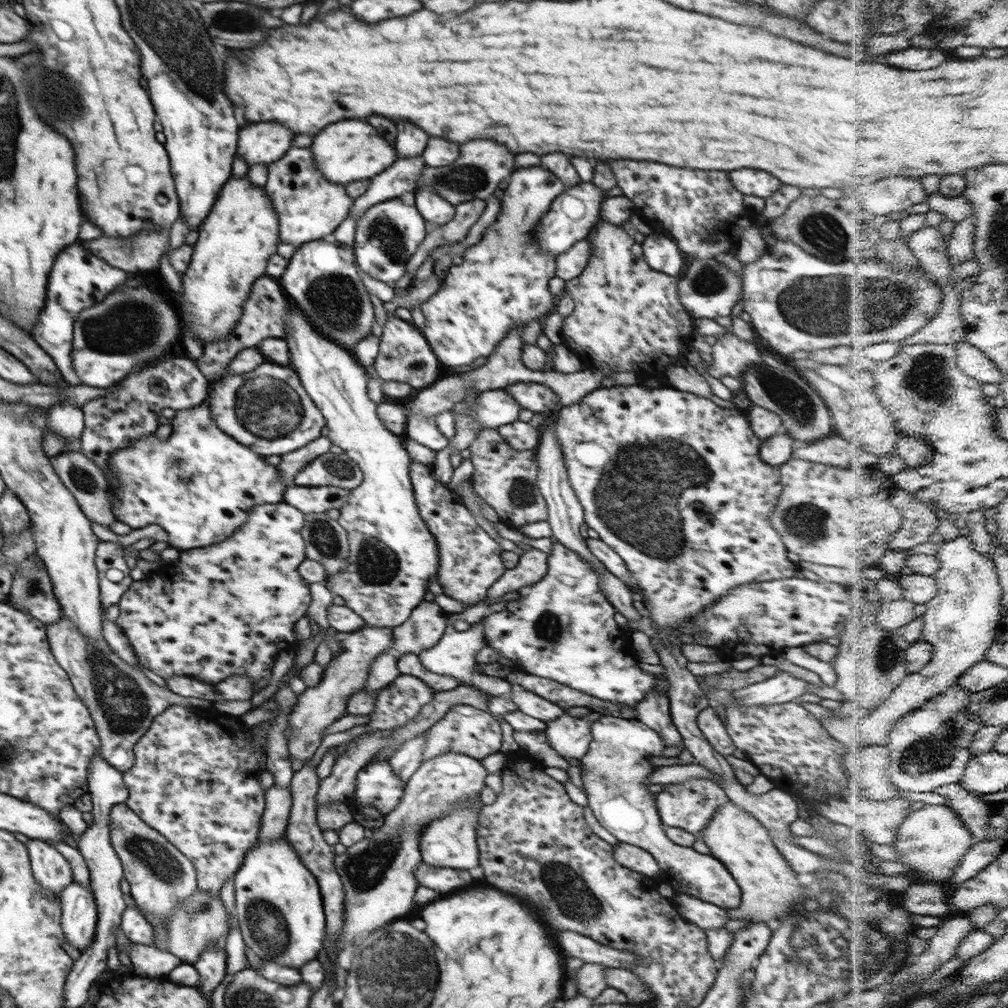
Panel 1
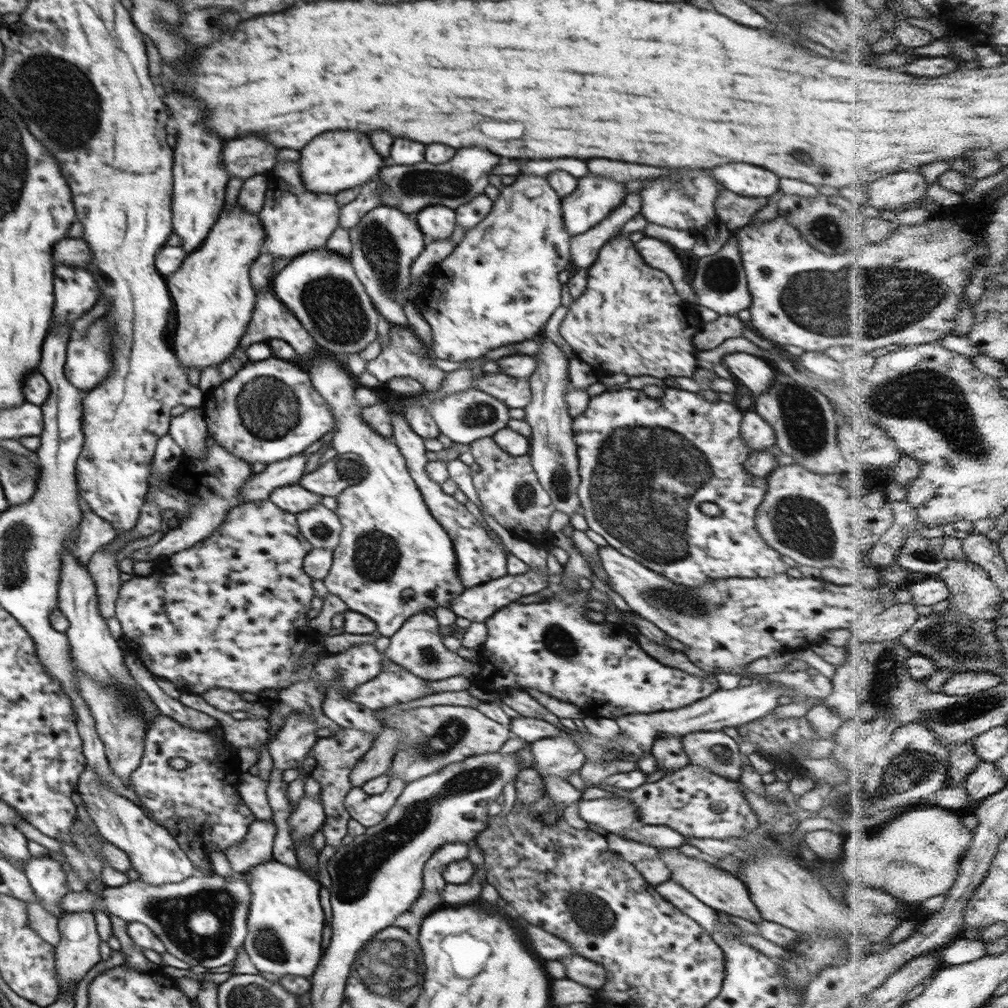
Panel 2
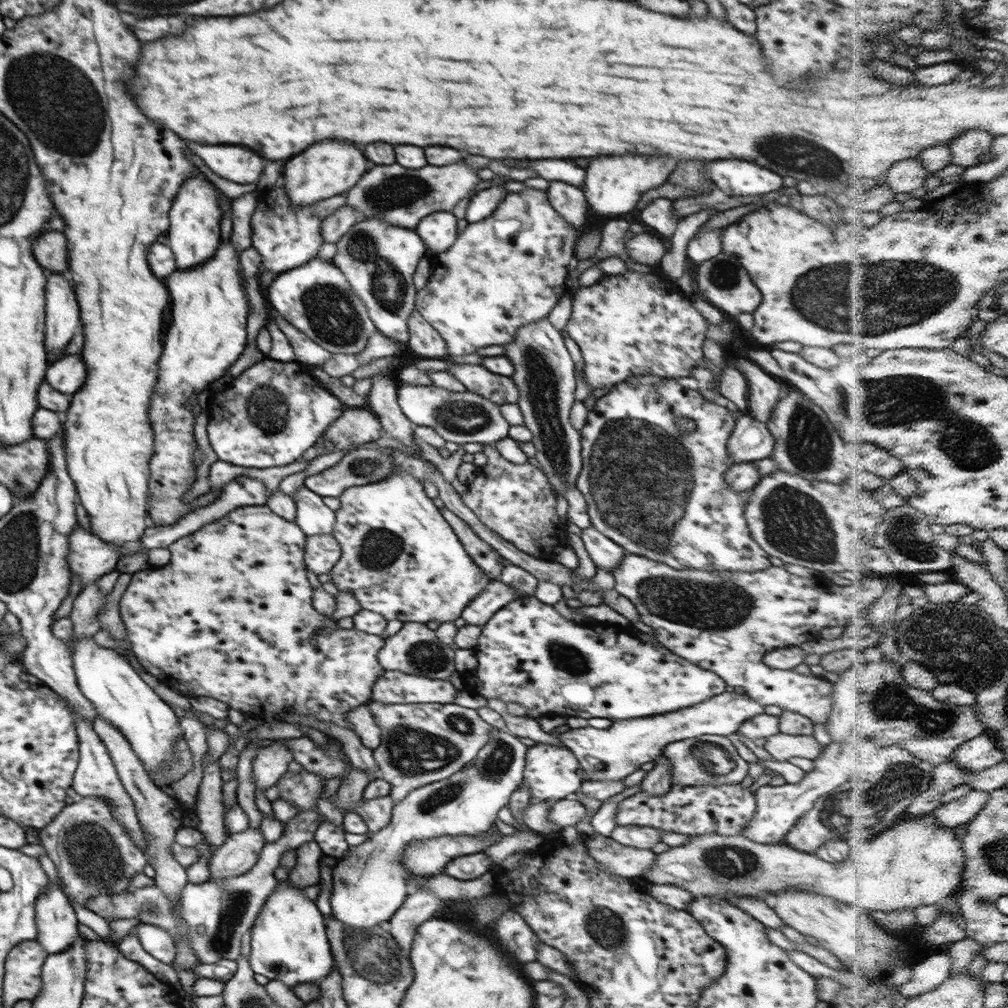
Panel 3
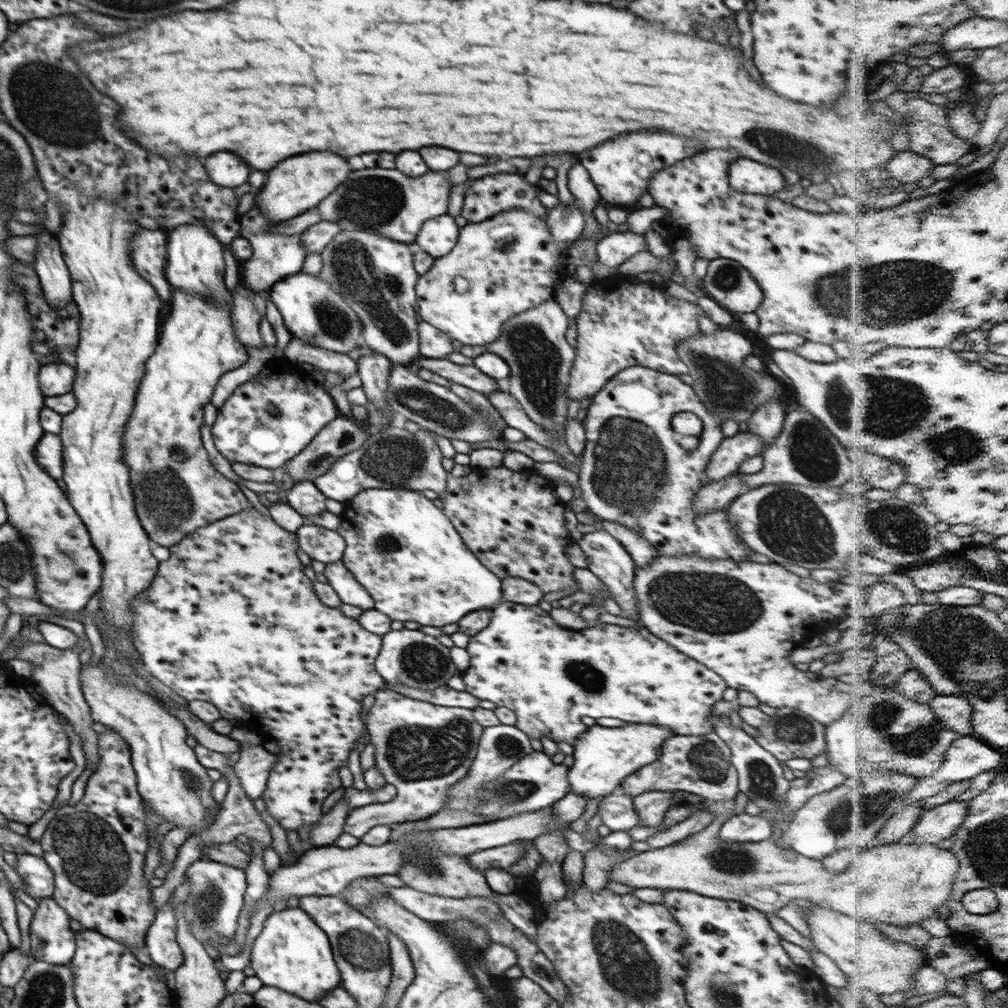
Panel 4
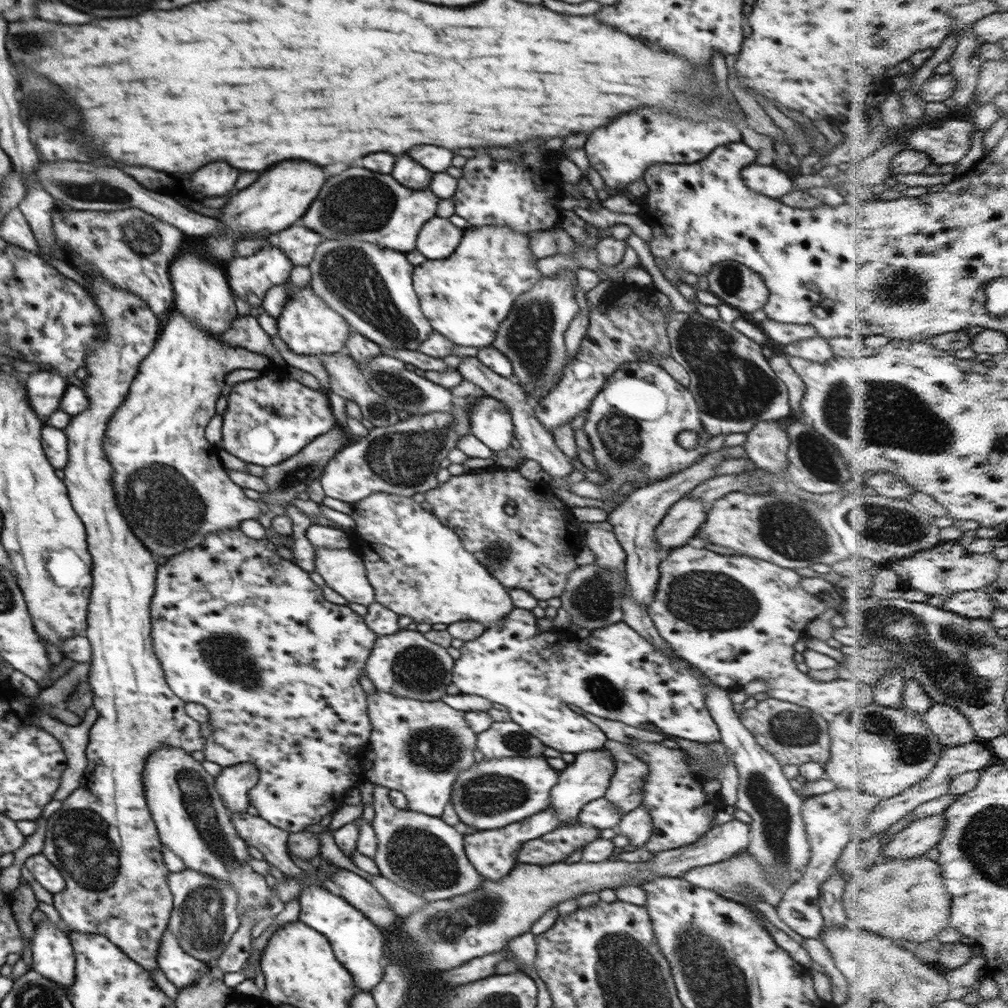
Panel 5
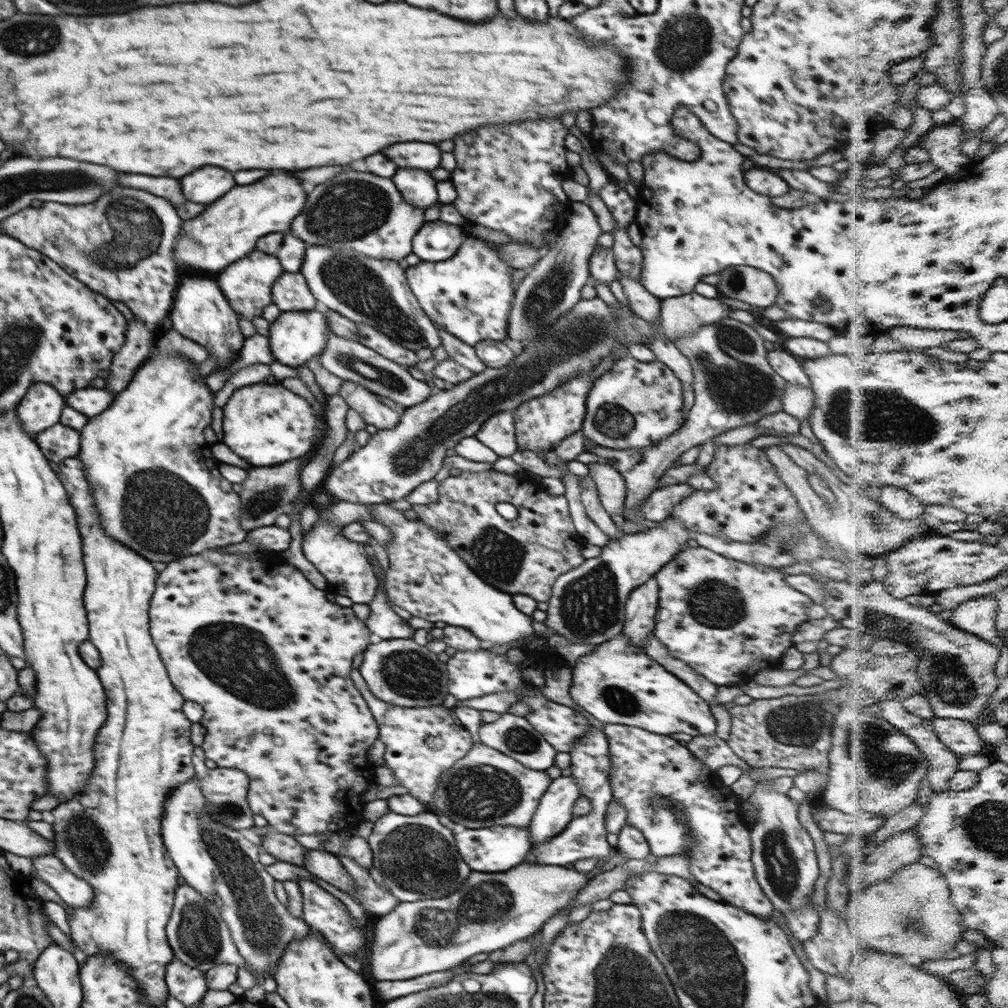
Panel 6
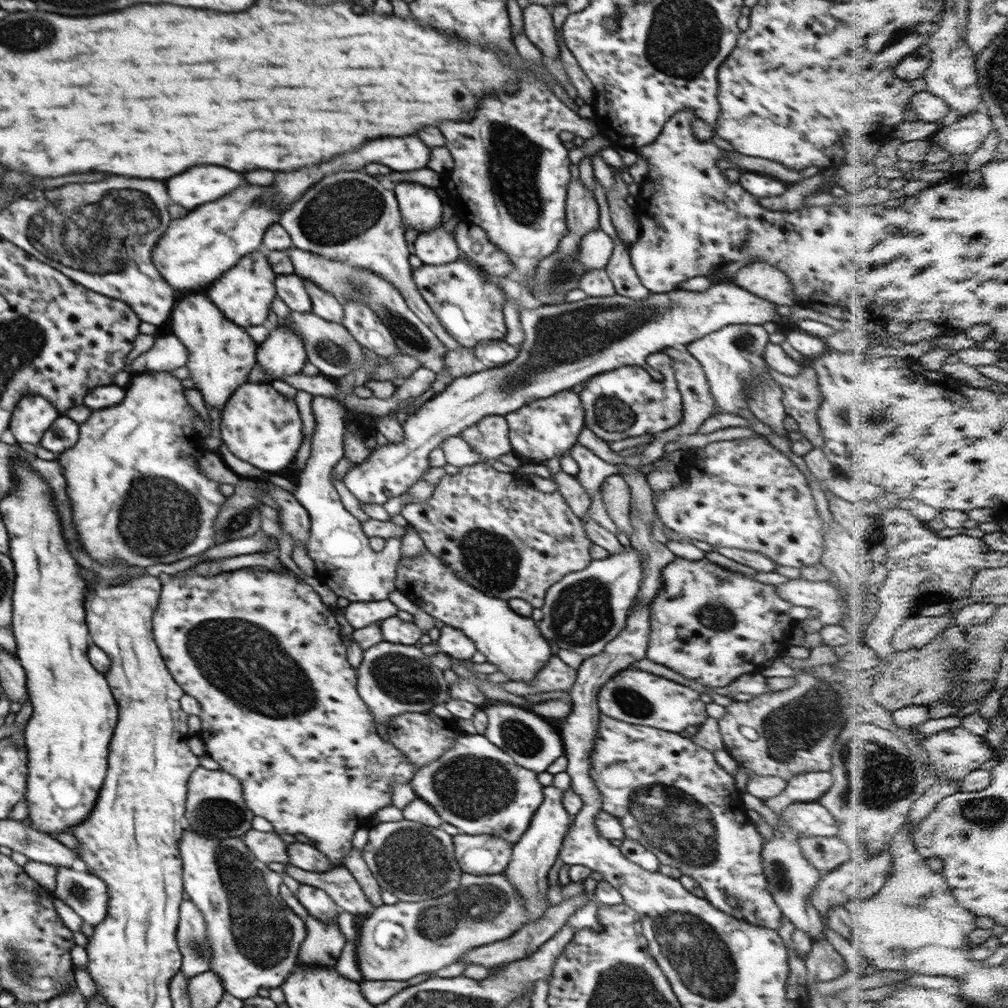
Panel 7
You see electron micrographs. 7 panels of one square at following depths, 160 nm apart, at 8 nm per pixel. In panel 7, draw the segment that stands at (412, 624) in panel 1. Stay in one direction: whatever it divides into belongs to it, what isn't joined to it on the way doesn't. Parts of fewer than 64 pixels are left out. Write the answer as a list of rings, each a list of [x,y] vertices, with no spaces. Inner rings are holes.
[[[381,641],[363,650],[357,668],[357,691],[373,714],[376,731],[389,741],[388,723],[399,714],[430,711],[432,706],[451,699],[451,690],[444,673],[414,645]]]

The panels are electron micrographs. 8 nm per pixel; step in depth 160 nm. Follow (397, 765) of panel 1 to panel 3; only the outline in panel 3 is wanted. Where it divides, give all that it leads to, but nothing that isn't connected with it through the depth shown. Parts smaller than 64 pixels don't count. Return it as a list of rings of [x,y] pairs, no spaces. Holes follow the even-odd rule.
[[[380,796],[372,800],[365,800],[364,798],[353,808],[348,811],[358,813],[365,819],[368,829],[368,834],[376,834],[378,830],[382,830],[390,821],[391,814],[394,808],[389,796]]]

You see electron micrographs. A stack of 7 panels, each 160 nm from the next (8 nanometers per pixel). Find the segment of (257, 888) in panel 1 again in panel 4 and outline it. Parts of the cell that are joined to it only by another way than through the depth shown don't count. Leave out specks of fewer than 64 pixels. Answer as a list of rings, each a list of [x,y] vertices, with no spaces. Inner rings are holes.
[[[300,906],[268,915],[263,926],[261,934],[254,940],[250,955],[250,968],[256,972],[255,976],[260,978],[263,985],[278,988],[310,1003],[318,1003],[326,993],[340,987],[340,972],[334,961],[330,939]]]

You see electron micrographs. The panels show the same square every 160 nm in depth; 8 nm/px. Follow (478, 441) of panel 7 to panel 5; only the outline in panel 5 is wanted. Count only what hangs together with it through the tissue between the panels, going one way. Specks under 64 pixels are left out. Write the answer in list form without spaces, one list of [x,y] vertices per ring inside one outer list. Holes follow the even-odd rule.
[[[482,396],[471,405],[470,434],[494,452],[511,449],[514,425],[509,408],[494,397]]]

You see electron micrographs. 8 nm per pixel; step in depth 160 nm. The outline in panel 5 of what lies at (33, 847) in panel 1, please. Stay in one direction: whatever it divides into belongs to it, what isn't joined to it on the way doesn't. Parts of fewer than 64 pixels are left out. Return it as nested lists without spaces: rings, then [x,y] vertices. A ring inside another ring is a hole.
[[[50,920],[35,927],[31,950],[31,970],[56,982],[60,989],[68,990],[74,985],[75,957],[71,940]]]

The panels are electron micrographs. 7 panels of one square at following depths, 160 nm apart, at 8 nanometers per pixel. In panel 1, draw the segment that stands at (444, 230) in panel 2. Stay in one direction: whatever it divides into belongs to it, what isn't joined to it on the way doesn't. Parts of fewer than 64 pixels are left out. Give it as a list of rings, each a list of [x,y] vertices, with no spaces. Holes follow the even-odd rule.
[[[424,186],[416,189],[415,192],[415,207],[418,212],[434,224],[443,225],[450,222],[454,218],[455,206],[450,204],[445,198],[438,196],[433,190],[422,190]]]

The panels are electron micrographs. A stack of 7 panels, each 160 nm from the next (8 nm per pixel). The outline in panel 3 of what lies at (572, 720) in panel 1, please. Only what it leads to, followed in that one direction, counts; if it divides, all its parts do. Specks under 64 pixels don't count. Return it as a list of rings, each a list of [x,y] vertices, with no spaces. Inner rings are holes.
[[[536,742],[527,749],[523,781],[520,785],[525,784],[536,801],[542,799],[559,801],[573,797],[584,781],[580,779],[579,768],[581,767],[575,754],[566,746]]]

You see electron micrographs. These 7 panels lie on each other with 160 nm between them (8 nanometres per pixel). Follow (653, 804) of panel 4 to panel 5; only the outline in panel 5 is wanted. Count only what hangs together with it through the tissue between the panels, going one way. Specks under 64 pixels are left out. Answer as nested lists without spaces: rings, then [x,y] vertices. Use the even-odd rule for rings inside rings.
[[[639,805],[634,810],[622,815],[617,827],[617,834],[622,834],[630,840],[632,846],[643,846],[651,837],[653,820],[645,806]]]

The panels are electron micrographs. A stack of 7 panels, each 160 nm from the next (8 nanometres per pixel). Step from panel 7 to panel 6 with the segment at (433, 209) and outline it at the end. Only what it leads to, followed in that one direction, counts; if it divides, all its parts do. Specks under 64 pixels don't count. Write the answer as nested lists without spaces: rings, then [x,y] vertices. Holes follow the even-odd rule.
[[[400,168],[392,182],[412,206],[427,209],[438,202],[436,180],[428,172]]]

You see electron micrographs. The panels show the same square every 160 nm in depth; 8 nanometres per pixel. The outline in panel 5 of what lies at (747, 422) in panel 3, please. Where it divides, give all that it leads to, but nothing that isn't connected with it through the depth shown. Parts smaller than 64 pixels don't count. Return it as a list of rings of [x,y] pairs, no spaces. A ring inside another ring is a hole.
[[[727,447],[706,454],[702,461],[694,463],[674,476],[662,480],[662,482],[652,483],[650,486],[634,490],[630,494],[630,498],[622,502],[622,506],[618,506],[616,510],[609,513],[607,521],[612,525],[612,532],[616,535],[616,540],[620,542],[620,546],[627,555],[625,578],[629,584],[629,596],[636,604],[646,606],[647,609],[654,600],[660,578],[659,565],[663,563],[663,554],[662,549],[656,543],[656,538],[653,538],[654,531],[658,528],[662,518],[666,516],[670,506],[684,498],[696,486],[700,486],[700,483],[708,482],[710,478],[716,476],[715,468],[718,463],[725,461],[724,455],[722,455],[722,449],[725,448]]]

